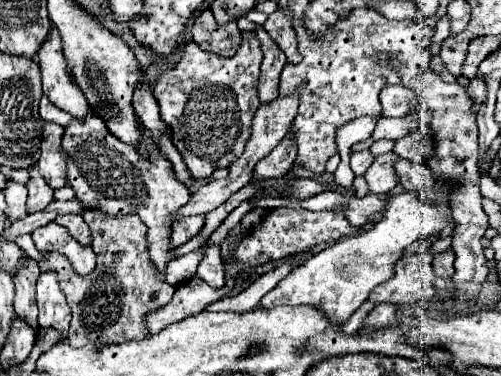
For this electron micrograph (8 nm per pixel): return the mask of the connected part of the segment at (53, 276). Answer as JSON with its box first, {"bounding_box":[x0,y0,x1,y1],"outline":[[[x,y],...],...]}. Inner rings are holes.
{"bounding_box":[36,270,70,334],"outline":[[[54,270],[40,272],[40,278],[36,282],[38,286],[38,322],[42,328],[56,328],[62,334],[68,332],[70,324],[70,308],[66,304],[66,298],[58,286],[58,274]]]}

